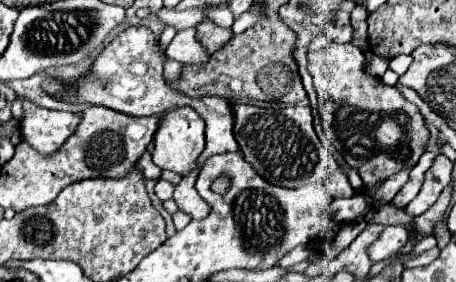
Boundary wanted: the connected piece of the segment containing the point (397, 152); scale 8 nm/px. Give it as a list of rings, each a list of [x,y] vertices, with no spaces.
[[[329,44],[323,50],[307,52],[307,70],[313,76],[313,86],[319,100],[319,112],[321,112],[321,126],[333,148],[345,158],[345,162],[359,172],[363,182],[381,182],[391,178],[393,174],[413,168],[421,154],[425,152],[425,146],[431,138],[423,116],[419,108],[403,98],[403,94],[395,86],[387,86],[381,82],[381,78],[375,78],[371,74],[365,74],[365,54],[353,46],[353,44]]]

